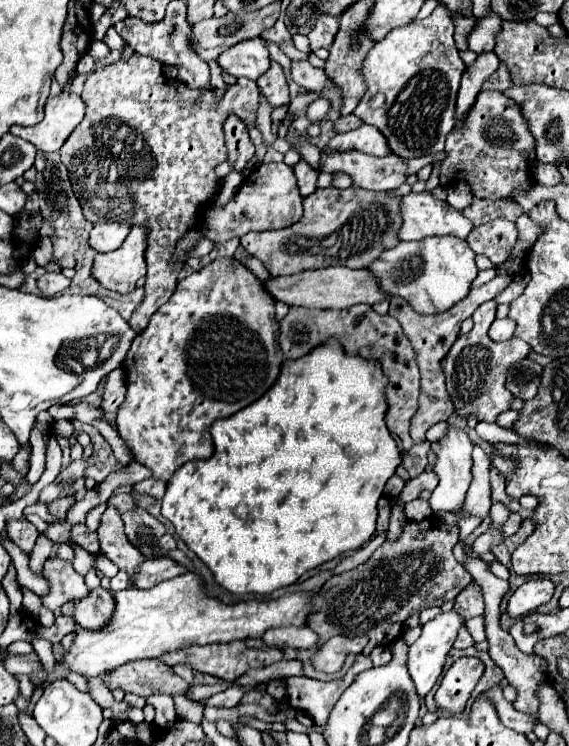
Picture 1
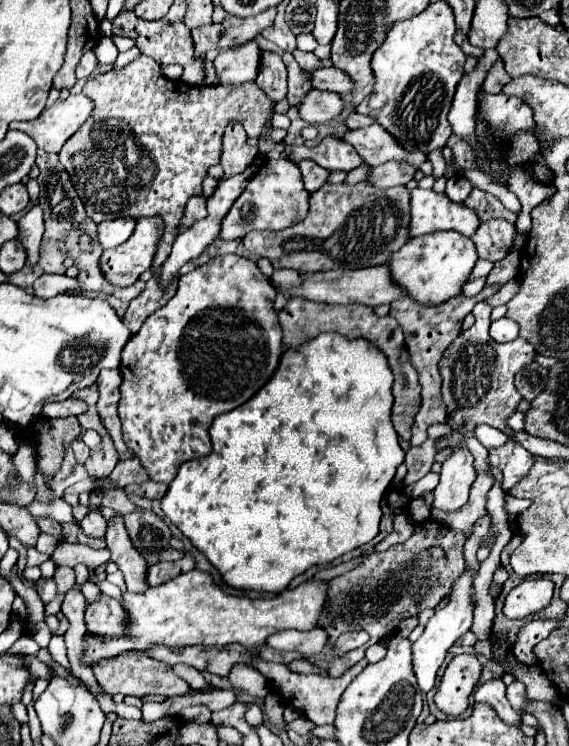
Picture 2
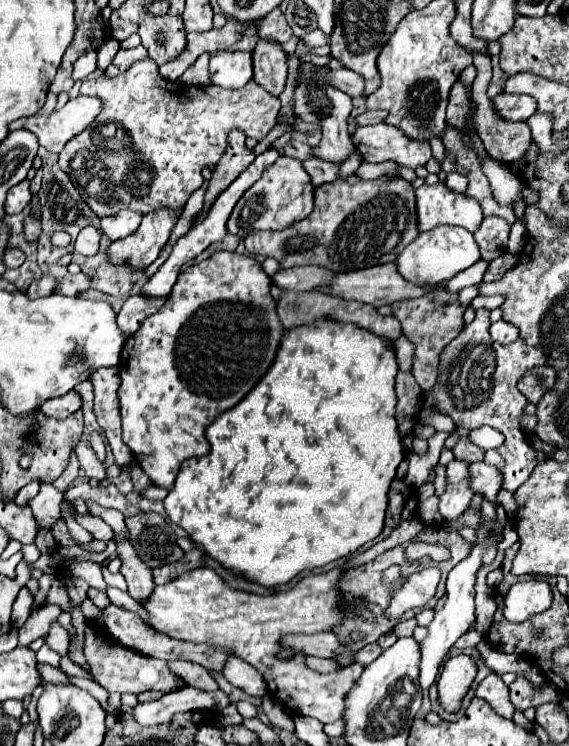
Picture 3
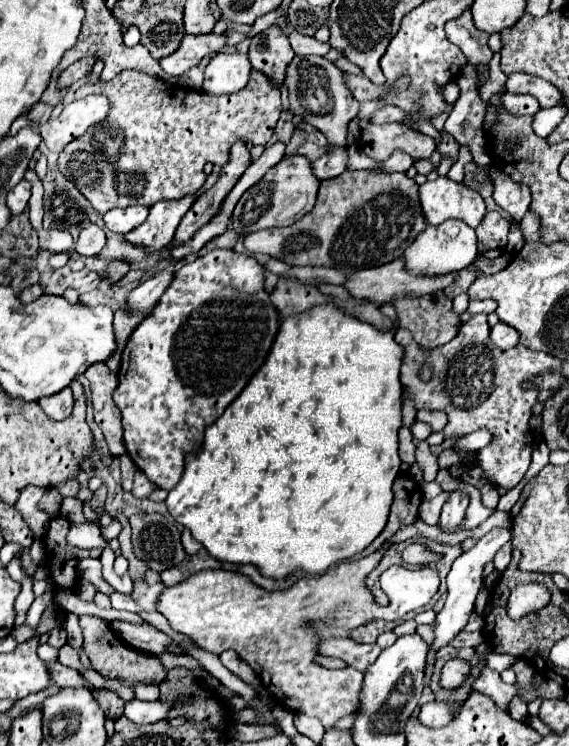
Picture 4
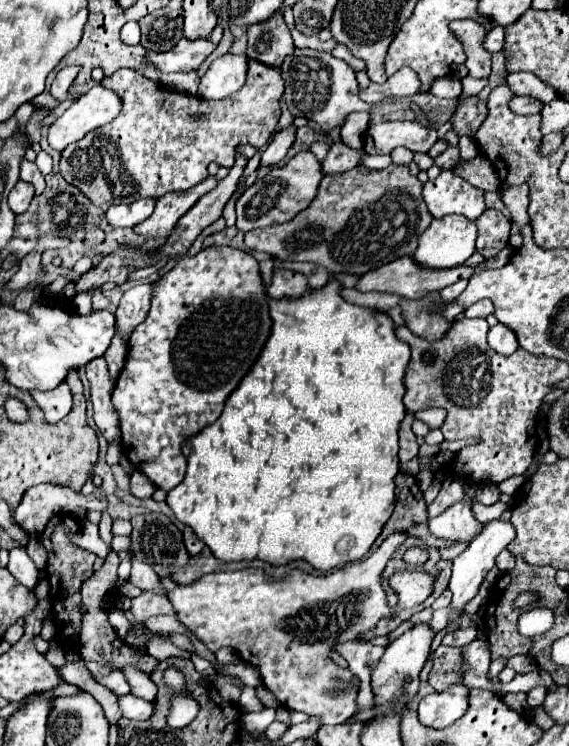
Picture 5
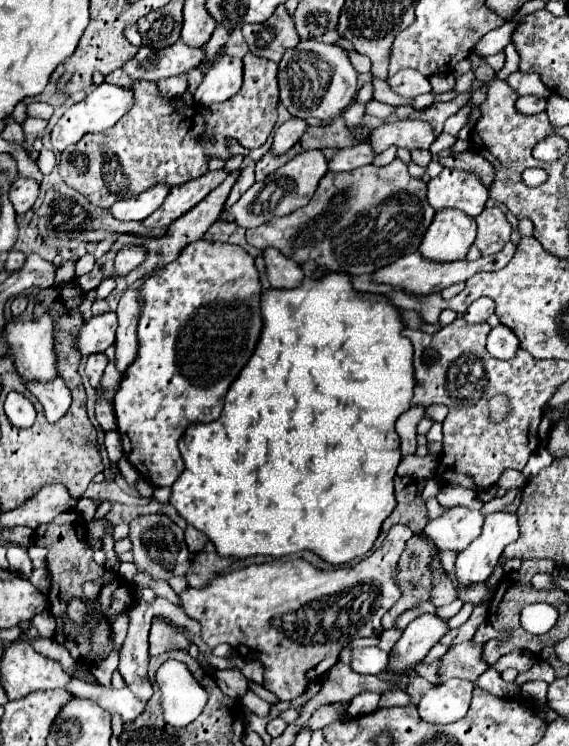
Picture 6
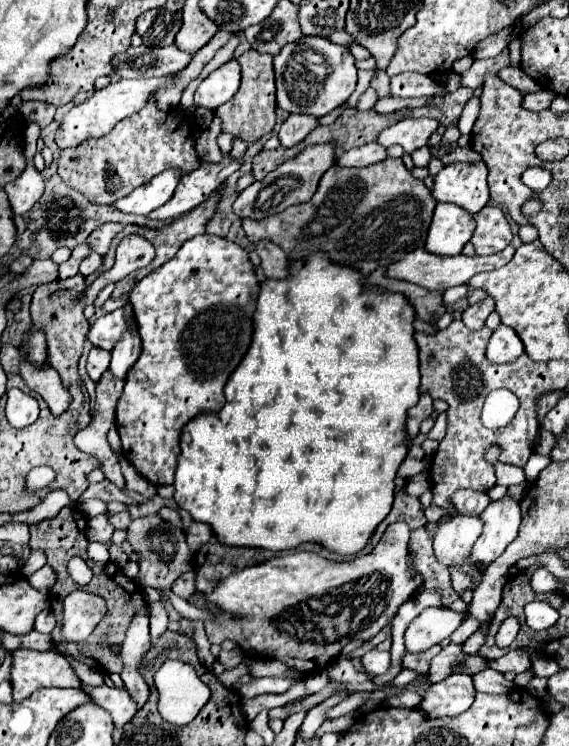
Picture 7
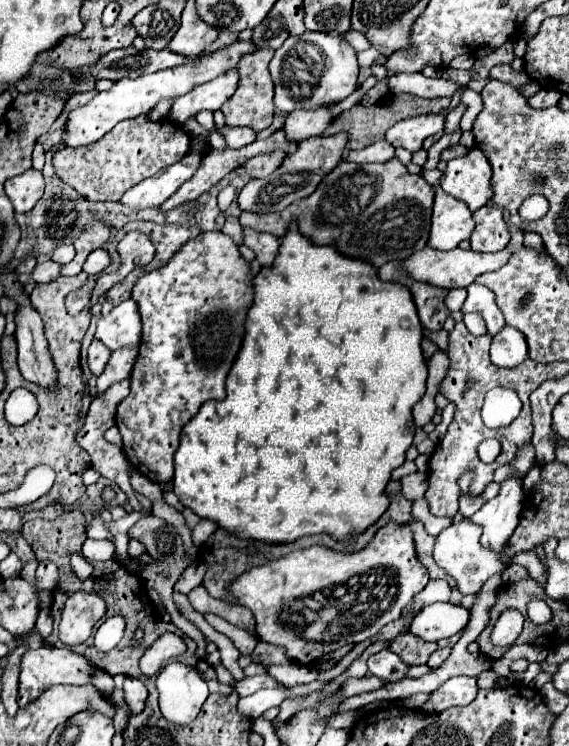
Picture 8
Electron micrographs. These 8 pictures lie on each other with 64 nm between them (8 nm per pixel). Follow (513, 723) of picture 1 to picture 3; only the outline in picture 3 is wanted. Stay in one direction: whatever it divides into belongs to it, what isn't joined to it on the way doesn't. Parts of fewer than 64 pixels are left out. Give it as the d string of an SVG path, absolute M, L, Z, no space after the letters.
M490 674L482 680L482 684L478 686L476 690L476 696L486 700L498 714L502 714L504 718L510 718L514 716L514 706L508 698L508 686L502 682L502 678L498 674Z

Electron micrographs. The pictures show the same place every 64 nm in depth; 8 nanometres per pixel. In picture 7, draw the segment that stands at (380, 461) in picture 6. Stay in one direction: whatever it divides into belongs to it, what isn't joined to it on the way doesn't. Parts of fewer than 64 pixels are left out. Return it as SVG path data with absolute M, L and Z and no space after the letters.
M308 256L308 260L292 262L292 280L266 280L262 284L254 324L256 332L252 334L252 348L246 352L240 368L236 368L224 388L226 404L220 414L200 414L182 430L182 452L174 480L174 500L178 508L190 512L194 522L208 524L214 536L226 546L280 552L292 550L304 542L316 542L340 556L352 556L368 544L376 526L388 516L394 500L396 470L408 454L404 442L404 418L408 408L412 408L412 404L416 404L420 398L418 348L414 342L414 308L402 294L390 294L380 288L364 286L360 272L352 272L352 268L336 268L334 264L328 264L324 256Z

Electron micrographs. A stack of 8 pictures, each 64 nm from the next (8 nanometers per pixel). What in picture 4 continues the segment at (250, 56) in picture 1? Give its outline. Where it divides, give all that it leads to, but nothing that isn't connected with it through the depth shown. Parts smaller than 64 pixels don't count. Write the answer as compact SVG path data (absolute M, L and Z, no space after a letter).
M218 52L206 66L202 90L208 94L232 94L242 90L250 78L250 60L240 52Z

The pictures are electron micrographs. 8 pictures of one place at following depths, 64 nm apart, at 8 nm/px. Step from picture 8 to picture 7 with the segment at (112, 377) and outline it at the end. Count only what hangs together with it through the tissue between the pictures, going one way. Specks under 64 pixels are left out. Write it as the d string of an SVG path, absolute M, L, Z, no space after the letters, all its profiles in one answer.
M124 332L124 336L118 340L118 344L112 348L112 362L110 362L110 372L116 378L124 378L130 366L138 360L140 356L140 336L138 332Z

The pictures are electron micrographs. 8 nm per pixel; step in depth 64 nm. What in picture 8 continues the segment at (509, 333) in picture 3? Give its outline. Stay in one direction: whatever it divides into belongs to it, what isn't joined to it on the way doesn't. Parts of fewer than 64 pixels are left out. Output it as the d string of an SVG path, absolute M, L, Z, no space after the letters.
M504 326L494 338L490 346L490 360L496 366L502 368L514 368L528 356L524 334L518 330L512 330L510 326Z

